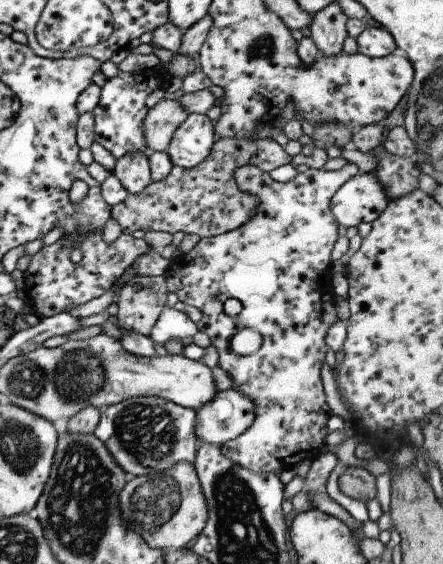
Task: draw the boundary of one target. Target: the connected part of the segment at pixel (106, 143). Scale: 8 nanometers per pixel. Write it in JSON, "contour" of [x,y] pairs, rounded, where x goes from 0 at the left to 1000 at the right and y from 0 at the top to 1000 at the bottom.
{"contour":[[[363,117],[327,126],[307,126],[298,131],[266,126],[251,140],[239,140],[223,167],[223,179],[217,191],[205,199],[210,206],[210,246],[244,268],[246,275],[262,285],[287,273],[318,273],[334,280],[345,268],[327,254],[323,216],[334,197],[368,177],[370,165],[381,152],[388,137]]]}

